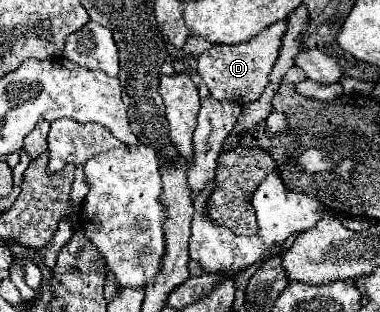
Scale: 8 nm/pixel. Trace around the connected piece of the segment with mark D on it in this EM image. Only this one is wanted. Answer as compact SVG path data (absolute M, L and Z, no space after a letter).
M278 21L270 25L266 31L260 31L250 43L240 45L216 45L210 51L204 51L198 57L198 73L204 79L210 95L218 101L232 101L242 105L248 105L256 99L260 99L262 91L266 89L268 73L278 57L282 35L286 31L286 21Z

